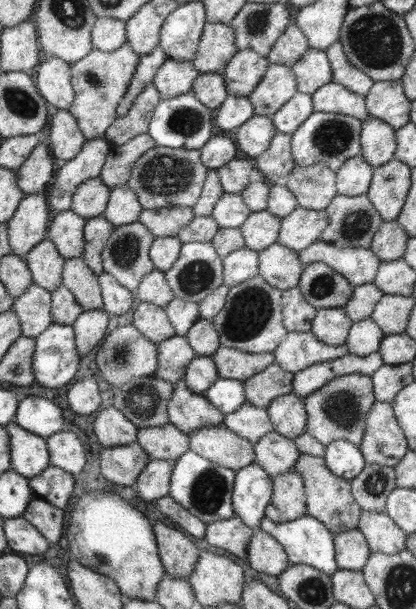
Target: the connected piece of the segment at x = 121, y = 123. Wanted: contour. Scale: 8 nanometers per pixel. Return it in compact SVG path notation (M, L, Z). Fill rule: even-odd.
M154 83L149 84L134 101L129 114L120 117L115 124L112 124L104 137L106 141L113 145L124 145L136 136L149 133L152 118L155 116L155 110L161 100L159 88L156 88Z

